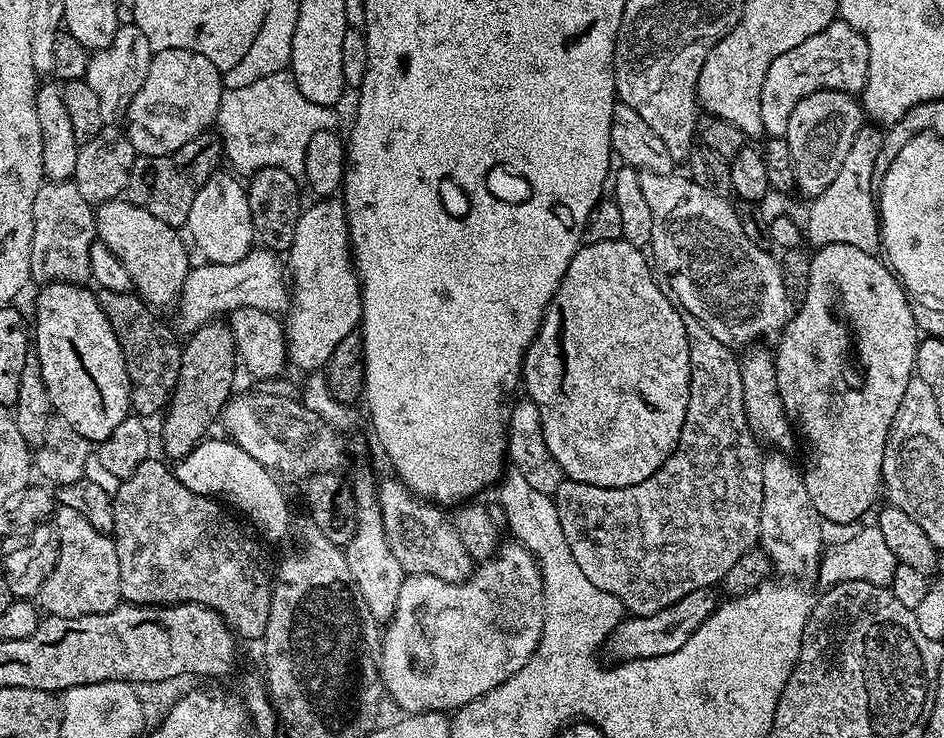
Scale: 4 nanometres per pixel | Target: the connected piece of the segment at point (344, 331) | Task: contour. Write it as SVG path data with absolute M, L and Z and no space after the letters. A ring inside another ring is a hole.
M320 198L301 211L298 226L294 226L294 242L286 253L286 268L290 273L290 307L282 324L282 340L288 344L286 360L289 365L301 368L304 374L323 369L334 346L350 333L357 331L362 314L360 277L352 258L352 244L348 241L348 219L344 201L340 198Z

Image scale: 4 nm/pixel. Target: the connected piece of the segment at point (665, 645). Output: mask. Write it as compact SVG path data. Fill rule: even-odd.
M709 588L691 591L678 603L672 603L654 614L646 616L628 616L620 622L618 627L611 629L604 640L606 652L614 662L625 660L641 660L642 658L656 658L665 654L672 654L693 636L694 630L713 615L718 607L715 591Z

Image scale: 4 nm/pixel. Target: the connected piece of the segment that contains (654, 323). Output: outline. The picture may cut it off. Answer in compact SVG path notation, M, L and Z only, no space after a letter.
M623 238L584 244L574 254L570 266L566 266L566 274L554 298L548 303L538 334L524 356L522 388L534 402L534 406L538 406L538 418L542 418L542 438L546 438L546 446L550 454L554 454L554 462L558 462L565 477L580 484L625 488L638 482L646 482L646 478L650 478L650 474L658 471L666 462L666 458L670 458L682 434L682 422L686 422L686 406L690 402L690 346L686 338L686 326L682 326L681 309L663 287L660 289L656 285L651 271L653 272L653 269L650 267L649 257L641 249L630 246L630 242Z

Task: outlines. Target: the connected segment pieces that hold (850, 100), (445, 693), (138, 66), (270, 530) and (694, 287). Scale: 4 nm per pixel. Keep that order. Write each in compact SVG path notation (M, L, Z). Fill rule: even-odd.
M822 90L802 98L798 106L790 114L790 126L786 126L783 139L790 146L790 158L796 175L796 188L804 191L808 198L815 198L838 178L838 170L842 170L842 161L850 146L854 146L854 138L858 138L858 130L865 127L866 117L861 101L849 92Z
M519 542L511 543L501 543L500 547L496 549L495 556L477 563L470 575L459 582L446 582L442 578L434 578L433 576L405 575L402 590L398 590L398 604L394 606L392 619L387 621L386 627L383 629L378 653L378 667L382 688L388 691L389 698L401 708L399 710L401 713L451 713L453 710L461 708L463 704L468 704L471 700L478 699L482 694L494 690L494 686L506 682L506 678L510 678L510 674L522 670L522 666L526 666L526 662L534 654L534 650L542 638L542 626L544 625L544 587L542 586L542 574L540 573L540 565L536 563L536 557L531 556L525 550L523 544Z
M131 22L121 23L110 46L97 48L89 55L86 79L90 90L94 90L98 98L105 122L120 122L127 117L134 94L138 94L138 90L142 90L142 82L146 82L146 70L150 70L153 55L150 42L146 42L146 34L142 34L142 30Z
M212 439L201 440L194 450L190 450L190 454L175 461L174 471L178 482L182 482L186 490L194 490L194 494L210 496L217 502L231 506L265 541L282 539L290 532L294 519L288 513L288 500L280 489L281 481L266 466L262 466L258 458L250 458L250 454L246 454L246 450L242 450L242 446L233 440Z
M640 172L642 194L646 197L654 220L650 256L655 267L660 267L668 275L667 287L675 303L683 311L694 314L694 318L698 318L698 322L702 322L702 326L706 326L706 330L718 338L718 342L733 350L747 349L763 341L760 340L763 336L779 337L790 319L788 292L784 289L786 274L780 268L779 259L775 255L772 257L769 249L759 248L750 242L743 233L733 205L723 195L702 190L702 186L698 186L698 182L687 175L676 175Z

